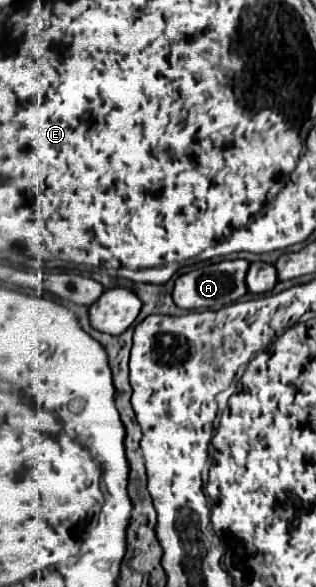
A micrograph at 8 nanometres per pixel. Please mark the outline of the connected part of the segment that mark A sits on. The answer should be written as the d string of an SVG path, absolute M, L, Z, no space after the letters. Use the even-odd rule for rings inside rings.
M232 259L232 261L220 261L220 263L208 263L198 269L192 269L176 279L172 299L180 309L192 311L192 309L220 309L228 303L238 301L242 295L246 295L246 271L248 271L246 259Z

